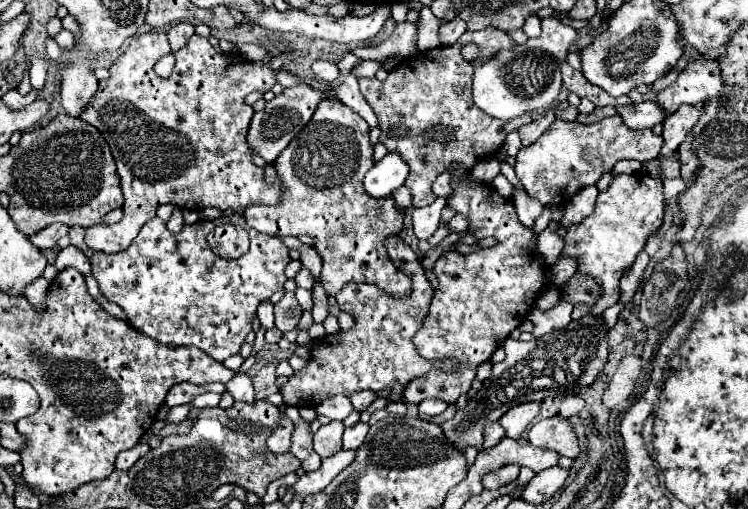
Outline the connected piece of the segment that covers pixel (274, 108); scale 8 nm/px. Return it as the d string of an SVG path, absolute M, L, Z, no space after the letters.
M293 86L293 88L285 88L279 96L275 96L271 102L265 104L263 112L255 112L253 120L251 120L251 128L247 134L247 142L249 146L261 156L265 158L267 164L273 164L277 160L277 156L287 148L287 144L303 130L305 124L309 124L311 116L315 114L315 108L319 104L319 100L327 98L325 92L313 90L309 86Z

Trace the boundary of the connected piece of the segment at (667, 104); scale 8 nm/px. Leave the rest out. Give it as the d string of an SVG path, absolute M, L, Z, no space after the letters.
M699 54L687 62L671 86L657 94L657 102L673 114L683 104L705 104L713 98L721 98L723 92L725 82L719 74L719 60L709 60Z

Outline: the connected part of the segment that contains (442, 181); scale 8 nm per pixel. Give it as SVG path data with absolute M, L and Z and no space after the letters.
M443 172L437 178L437 182L435 182L435 196L437 198L447 198L451 194L451 178L453 178L453 174L449 174L449 172Z

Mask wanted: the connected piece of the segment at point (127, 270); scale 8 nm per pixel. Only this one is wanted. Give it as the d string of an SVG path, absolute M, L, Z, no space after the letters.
M239 216L220 217L215 221L199 220L195 224L185 224L179 234L173 234L167 230L165 222L161 218L151 218L137 238L131 242L131 246L119 254L103 254L93 252L83 242L83 226L71 226L69 238L71 244L77 246L91 262L91 272L99 284L101 294L123 308L127 314L127 322L143 332L145 336L151 336L163 344L187 344L197 346L203 352L207 352L217 362L227 360L229 356L237 354L245 336L251 332L251 322L257 310L257 304L261 300L271 298L275 292L283 290L285 284L285 266L289 264L289 250L283 246L283 242L277 236L267 236L261 232L255 232L253 228L245 226L249 232L251 248L247 254L243 254L237 260L225 260L221 256L215 256L207 244L207 234L222 223L241 224L245 226L245 220Z

